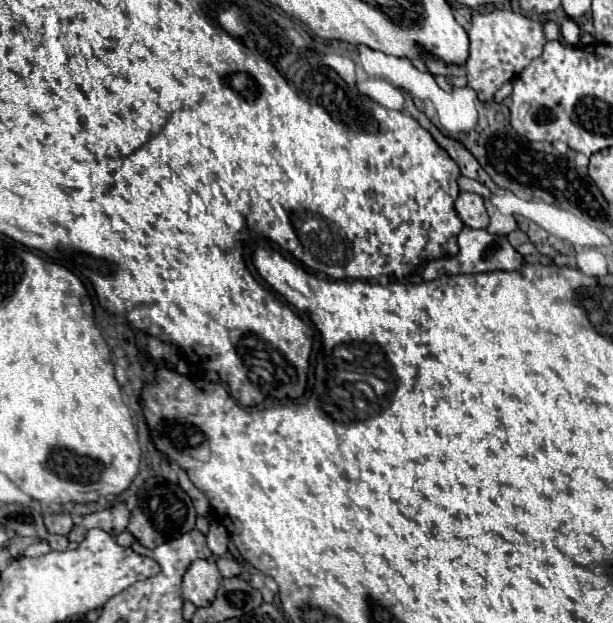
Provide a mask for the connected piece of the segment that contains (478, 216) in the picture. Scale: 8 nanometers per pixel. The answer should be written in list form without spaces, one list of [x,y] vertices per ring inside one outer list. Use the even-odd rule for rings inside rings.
[[[460,193],[460,197],[456,199],[456,211],[464,225],[472,229],[488,229],[490,225],[484,197],[478,193]]]

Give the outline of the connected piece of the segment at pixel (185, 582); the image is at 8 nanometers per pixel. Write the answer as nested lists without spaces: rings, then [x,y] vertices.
[[[196,559],[182,577],[182,597],[192,601],[196,607],[210,605],[220,581],[222,575],[214,561]]]

